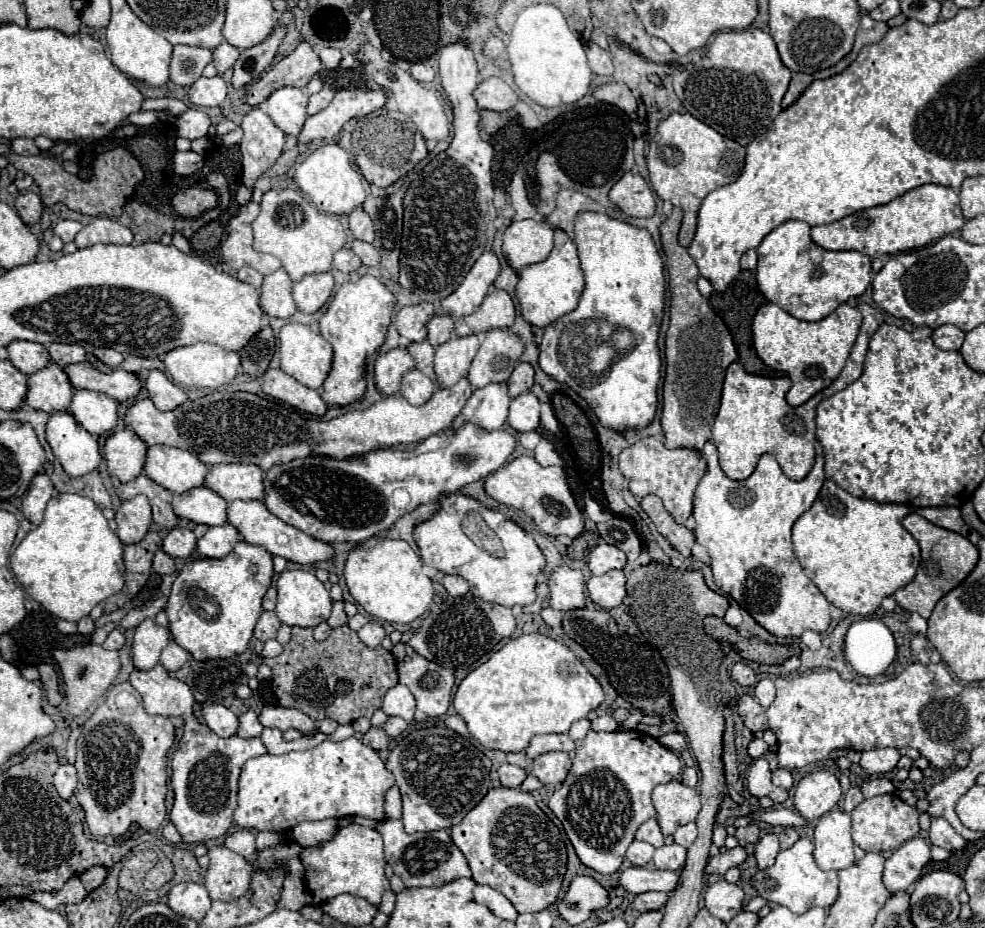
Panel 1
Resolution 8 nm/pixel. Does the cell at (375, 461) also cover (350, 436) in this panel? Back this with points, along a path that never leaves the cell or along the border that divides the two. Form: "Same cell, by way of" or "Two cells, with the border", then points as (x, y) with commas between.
Two cells, with the border (276, 465), (315, 455), (347, 460), (348, 458), (365, 456), (374, 450), (381, 450), (382, 448), (397, 448)

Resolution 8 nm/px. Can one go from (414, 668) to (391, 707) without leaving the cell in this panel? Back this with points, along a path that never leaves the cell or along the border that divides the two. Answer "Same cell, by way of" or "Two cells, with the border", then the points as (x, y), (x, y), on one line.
Two cells, with the border (399, 683), (406, 686), (406, 688), (410, 690), (410, 692), (414, 695), (416, 701), (414, 722)

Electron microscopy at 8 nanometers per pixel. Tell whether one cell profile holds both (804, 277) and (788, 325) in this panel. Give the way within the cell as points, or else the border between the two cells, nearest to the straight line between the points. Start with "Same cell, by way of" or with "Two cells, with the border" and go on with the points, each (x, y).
Two cells, with the border (768, 302), (777, 304), (782, 310), (794, 316), (794, 318), (808, 322), (823, 320), (826, 316), (832, 314), (840, 304), (850, 302)

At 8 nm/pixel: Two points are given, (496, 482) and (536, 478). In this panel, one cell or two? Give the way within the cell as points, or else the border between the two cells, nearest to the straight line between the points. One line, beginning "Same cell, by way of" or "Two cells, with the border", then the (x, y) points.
Same cell, by way of (514, 490)

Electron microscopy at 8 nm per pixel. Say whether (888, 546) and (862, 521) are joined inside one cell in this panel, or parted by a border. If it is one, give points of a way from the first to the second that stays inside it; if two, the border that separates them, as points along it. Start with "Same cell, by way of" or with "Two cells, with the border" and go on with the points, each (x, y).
Same cell, by way of (891, 543), (869, 533)

